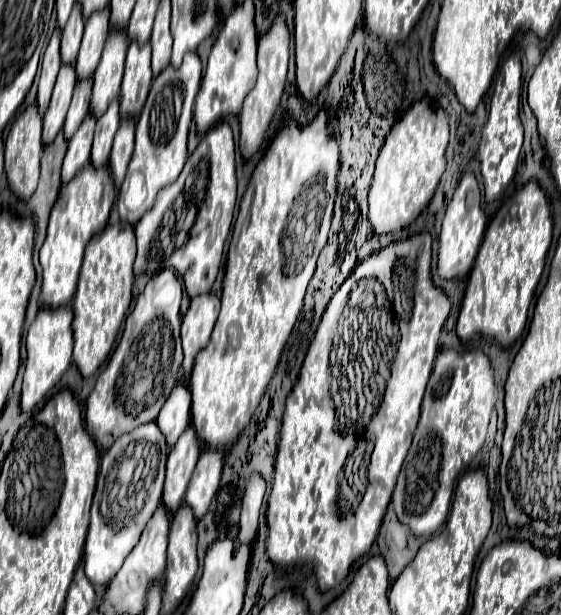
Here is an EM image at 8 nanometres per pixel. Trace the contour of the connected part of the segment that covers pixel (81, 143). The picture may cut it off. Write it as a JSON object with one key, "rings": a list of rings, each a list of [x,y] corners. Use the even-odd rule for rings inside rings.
{"rings":[[[87,115],[75,137],[69,141],[69,149],[63,161],[63,183],[69,183],[69,179],[73,179],[73,175],[77,175],[81,167],[85,167],[85,163],[89,163],[93,129],[95,129],[95,117]]]}

